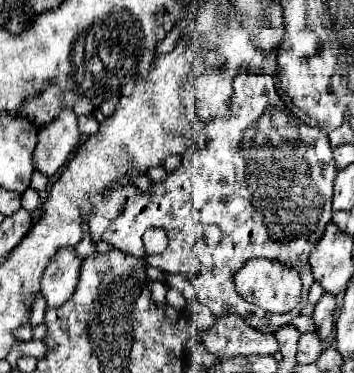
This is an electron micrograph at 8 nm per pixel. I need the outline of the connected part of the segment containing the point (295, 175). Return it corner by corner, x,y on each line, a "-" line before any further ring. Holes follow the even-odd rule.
241,70
241,74
233,78
231,116
213,118
209,122
201,122
201,120
195,122
193,124
195,142
187,148
187,152
183,154
183,162
175,172
169,172
161,182
151,184
149,194
143,194
133,184
119,184
115,180
111,184
111,190
107,190
107,194
95,198
95,210
91,210
91,220
89,220
93,242
99,240
109,242
111,246
115,246
125,254
143,258
147,266
159,268
161,272
183,274
189,282
193,282
199,302
207,306
215,316
235,314
259,332
275,332
277,326
289,324
291,318
287,318
287,314
275,316
263,312
255,304
245,302
235,290
233,276
243,266
243,262
251,258
271,258
283,262
295,268
299,272
299,278
303,280
303,296
295,306
295,310
291,312
291,316
299,314
301,308
307,304
307,294
313,284
309,254
315,248
319,236
323,236
327,222
331,222
331,214
333,214
331,196
333,196
333,180
337,168
333,160
333,150
325,134
321,134
321,140
317,140
315,144
287,144
287,142
295,142
295,138
303,138
303,126
305,124
285,106
285,102
277,94
273,76
247,74
245,70
-
271,118
279,118
279,128
273,134
271,134
-
227,142
243,142
243,146
223,150
221,146
227,146
-
151,226
161,226
169,238
167,250
159,256
149,256
143,248
141,236

